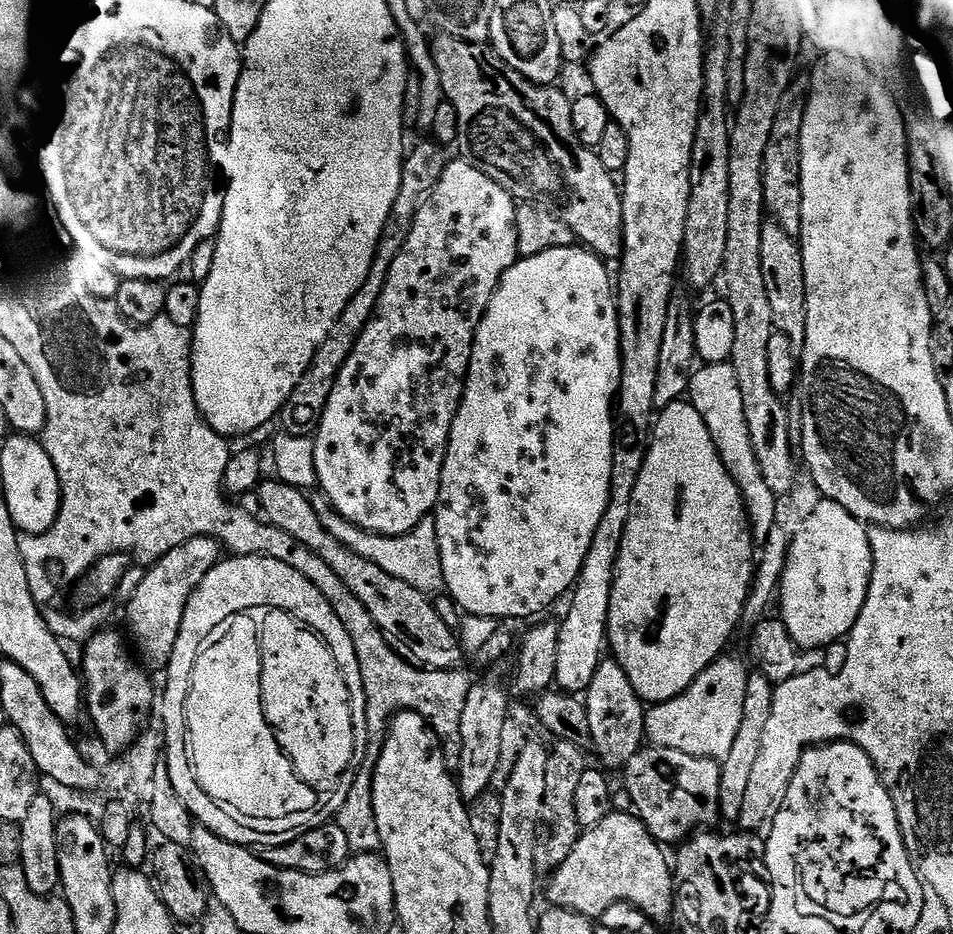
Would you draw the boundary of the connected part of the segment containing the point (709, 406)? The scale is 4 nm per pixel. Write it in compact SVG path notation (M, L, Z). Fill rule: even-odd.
M704 364L692 373L692 381L687 390L687 399L702 414L702 422L706 422L706 430L710 430L710 438L714 438L714 446L726 466L726 470L740 487L744 499L744 507L748 511L749 523L752 525L753 541L760 544L772 534L778 516L779 499L768 486L762 476L757 455L754 454L750 426L746 422L742 390L738 386L738 374L734 374L734 366L727 364Z

